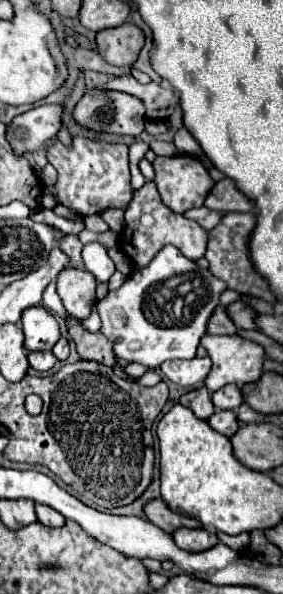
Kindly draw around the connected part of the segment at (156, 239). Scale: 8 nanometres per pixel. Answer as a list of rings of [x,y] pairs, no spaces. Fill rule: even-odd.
[[[146,182],[140,190],[134,192],[134,198],[126,210],[124,234],[126,232],[132,232],[132,238],[124,236],[120,240],[120,246],[126,250],[126,254],[132,258],[132,262],[138,264],[138,266],[134,266],[134,270],[146,266],[150,262],[150,258],[168,244],[174,244],[186,258],[198,260],[204,256],[206,242],[208,242],[208,230],[204,230],[198,222],[192,222],[180,214],[174,214],[172,210],[168,210],[164,206],[154,182]]]

